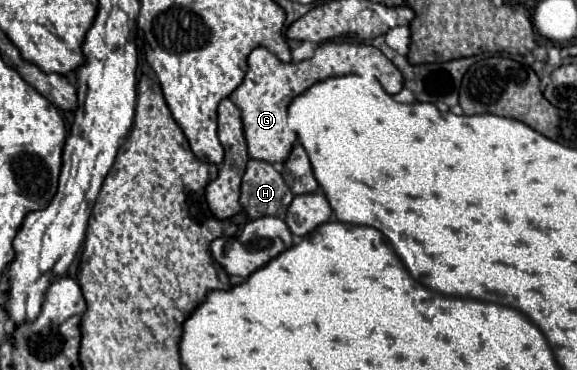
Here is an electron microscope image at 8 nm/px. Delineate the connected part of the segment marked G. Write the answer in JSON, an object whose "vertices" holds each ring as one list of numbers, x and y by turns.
{"vertices":[[325,43,319,45,315,49,315,55,303,63,281,63,269,49,265,47,257,47,251,51,249,55,249,71,247,77,243,79,243,83,231,93,231,101,241,109,241,119,245,125,245,137,247,137,247,147,249,147,249,157,257,159,257,161,267,161,267,163,283,163,287,159,287,153,291,153,291,145,297,141,297,133,287,125,287,105,291,105,291,101,299,95,305,93,311,85,325,81,327,77,341,77,347,73,355,73,355,75,363,75,363,71,371,71,377,81,383,85,383,89,391,95,399,93,403,89,403,75,399,73,399,69,395,69,395,65,391,65,391,61,373,45,351,45,351,43]]}

